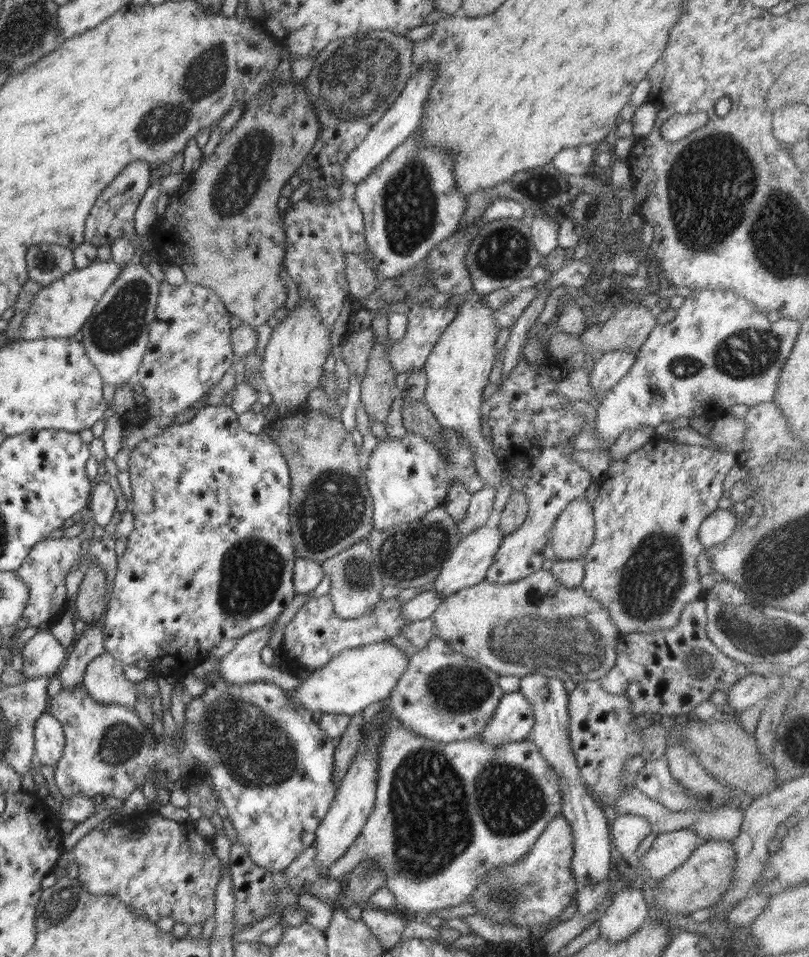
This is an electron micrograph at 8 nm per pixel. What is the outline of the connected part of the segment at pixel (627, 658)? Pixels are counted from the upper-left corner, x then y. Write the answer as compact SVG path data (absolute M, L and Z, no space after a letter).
M702 598L689 602L681 612L676 626L668 630L631 632L617 639L617 663L599 678L604 691L622 694L630 702L633 716L651 715L662 721L692 717L700 703L708 701L716 692L728 693L730 687L750 674L750 667L736 662L722 654L706 634L706 605Z

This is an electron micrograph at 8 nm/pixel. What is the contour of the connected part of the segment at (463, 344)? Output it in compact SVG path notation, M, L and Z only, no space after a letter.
M478 293L469 295L457 305L456 316L440 335L422 368L427 378L423 400L442 428L452 429L459 439L464 439L471 446L476 476L494 489L501 483L503 468L495 457L493 440L480 432L480 409L482 392L489 383L488 375L494 366L497 334L495 312L488 306L486 297Z

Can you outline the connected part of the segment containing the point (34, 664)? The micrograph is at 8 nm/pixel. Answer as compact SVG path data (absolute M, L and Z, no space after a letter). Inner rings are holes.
M40 631L23 646L23 674L28 679L57 675L67 657L66 648L48 631Z

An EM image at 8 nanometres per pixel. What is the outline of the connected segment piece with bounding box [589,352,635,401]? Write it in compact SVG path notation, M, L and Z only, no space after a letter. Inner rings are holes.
M608 352L595 360L590 377L590 386L598 392L600 401L621 378L624 378L630 367L635 364L634 354L628 352Z

